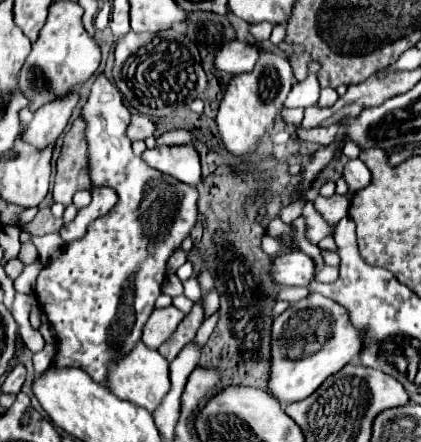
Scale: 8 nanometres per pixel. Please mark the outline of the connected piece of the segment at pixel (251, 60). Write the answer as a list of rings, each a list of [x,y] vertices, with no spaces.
[[[227,42],[215,56],[215,66],[229,74],[243,74],[255,68],[259,60],[259,50],[249,42]]]

